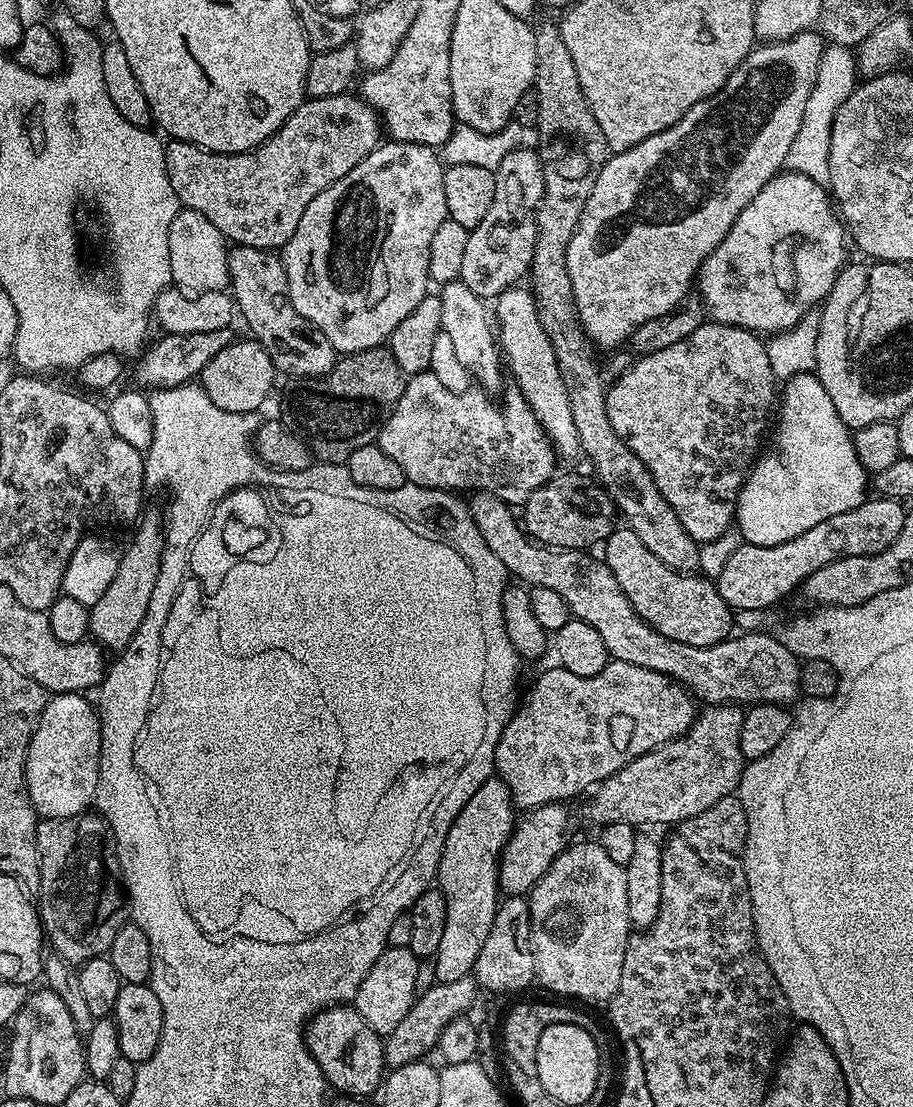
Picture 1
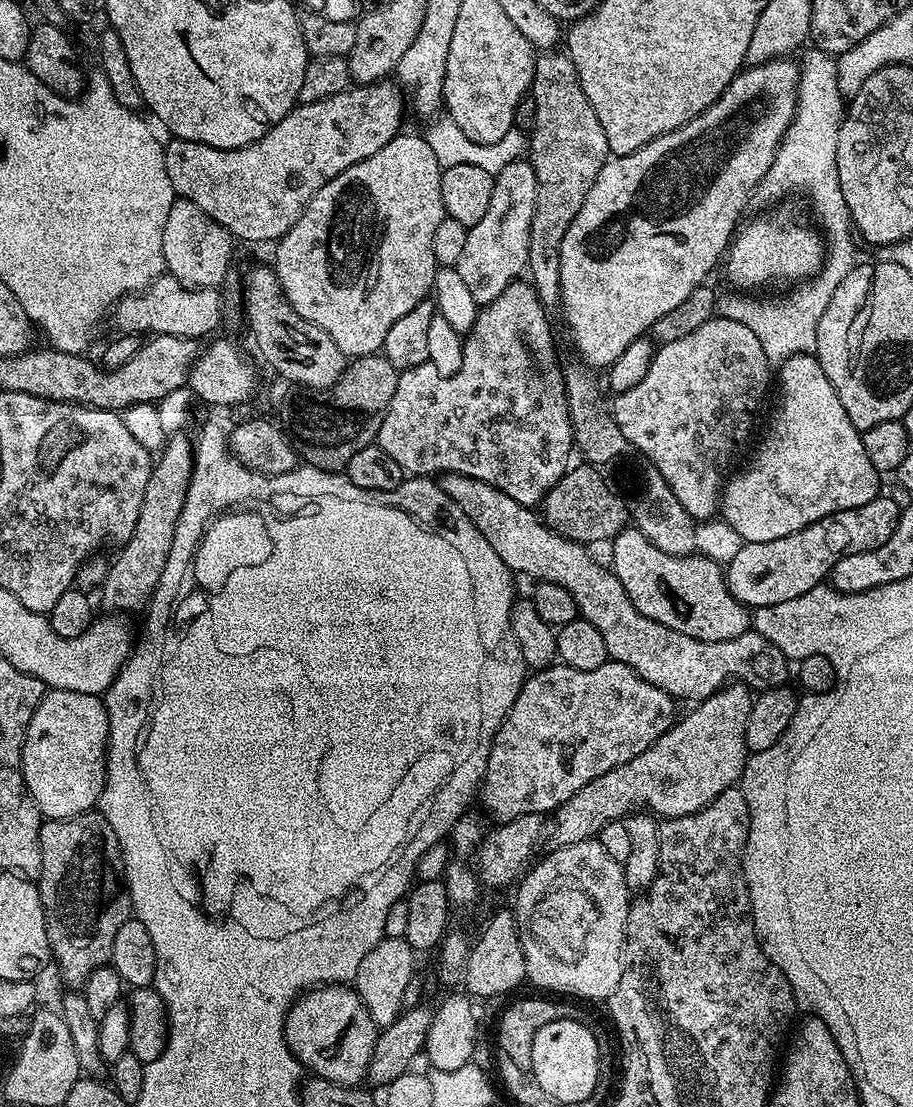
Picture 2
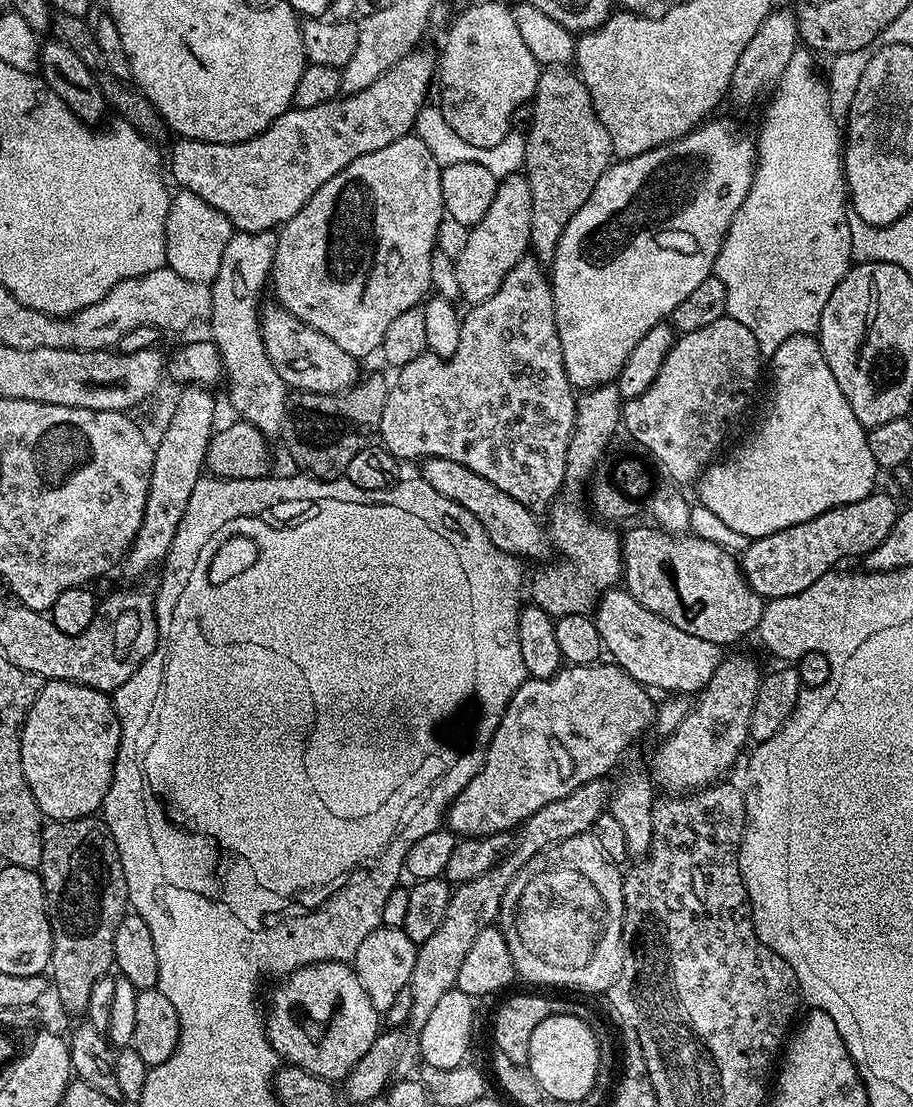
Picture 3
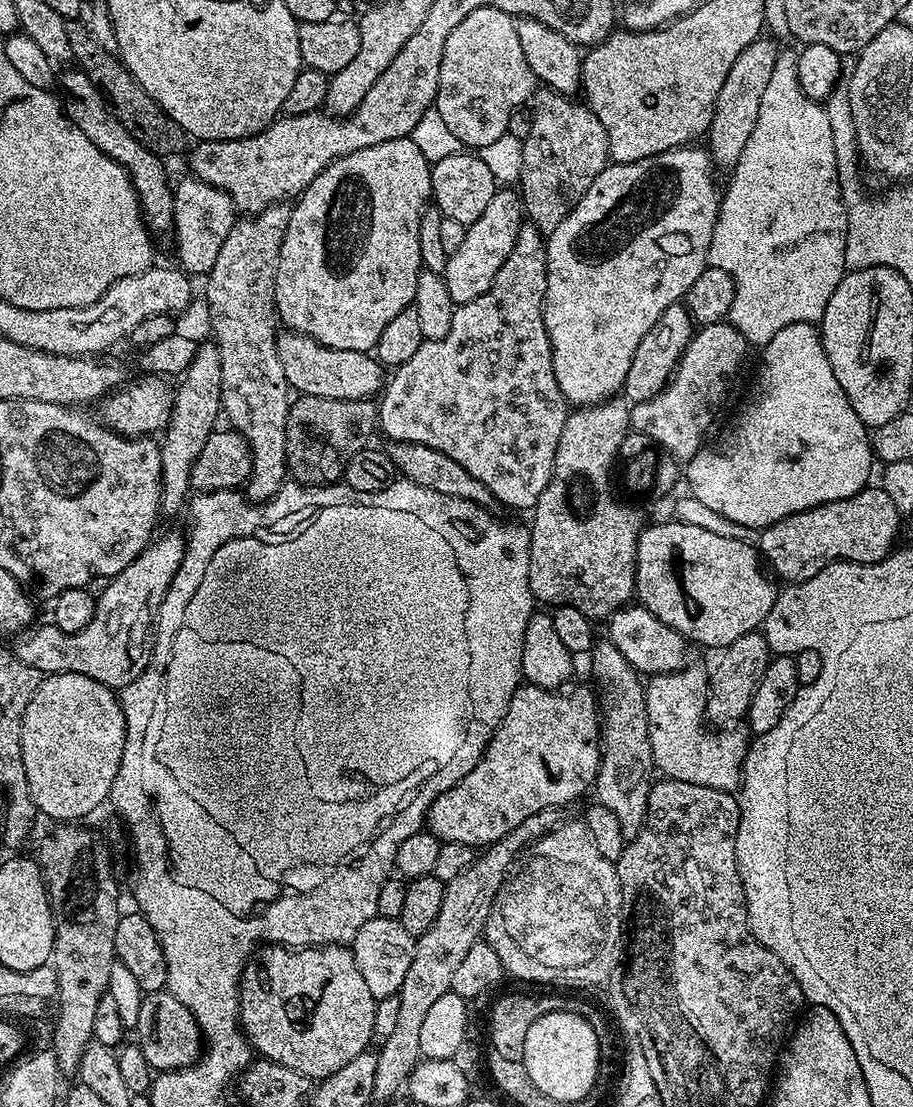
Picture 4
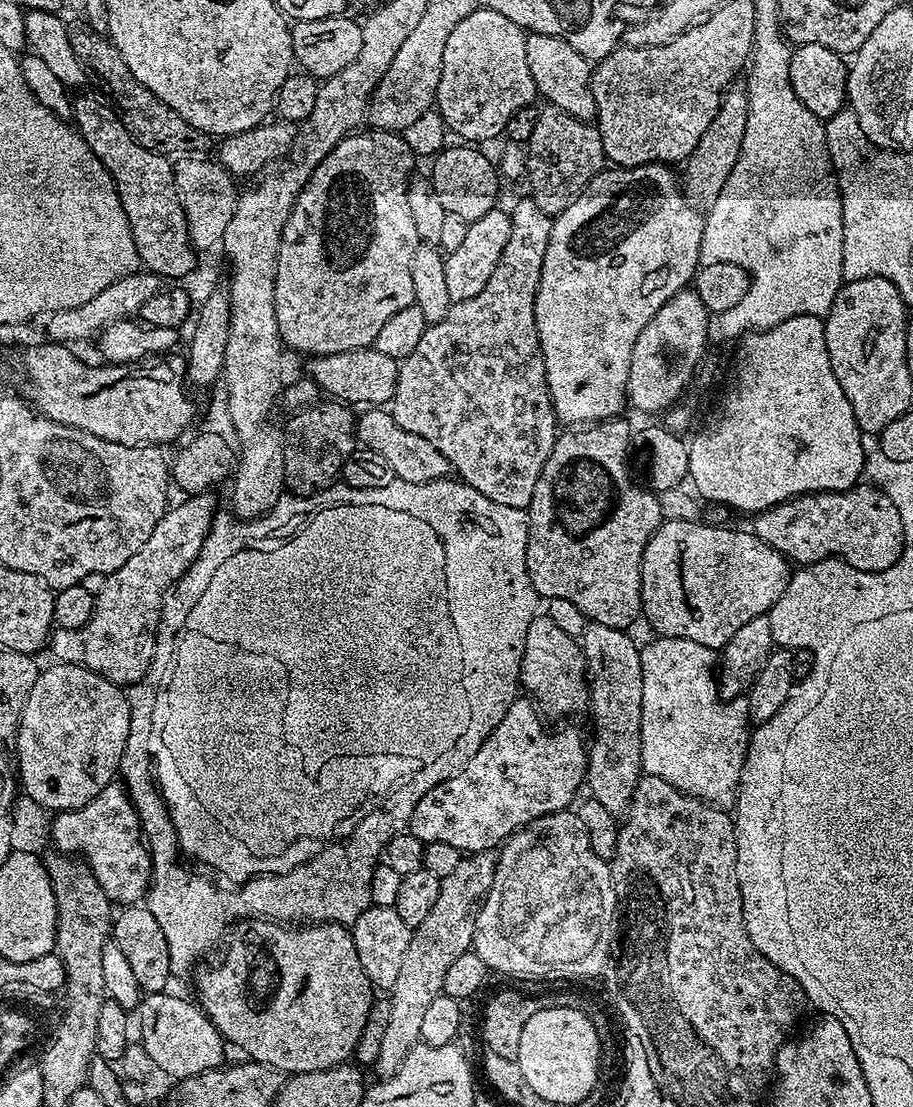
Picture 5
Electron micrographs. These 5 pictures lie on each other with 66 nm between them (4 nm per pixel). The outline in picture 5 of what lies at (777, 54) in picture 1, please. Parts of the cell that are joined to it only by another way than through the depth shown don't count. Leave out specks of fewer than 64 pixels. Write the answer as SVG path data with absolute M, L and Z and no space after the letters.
M639 164L636 168L625 168L617 171L617 176L601 175L592 181L590 188L566 210L562 210L552 221L550 230L550 246L546 246L546 258L542 258L542 274L538 282L538 294L534 298L534 322L538 326L538 338L542 346L542 358L546 362L546 382L550 386L550 398L556 411L557 421L568 426L576 426L581 422L610 420L621 415L626 408L628 399L628 379L630 378L630 358L634 354L634 342L638 342L638 334L674 298L674 294L685 291L693 283L697 268L701 267L700 247L702 246L702 230L704 229L703 211L699 212L697 205L686 195L682 180L676 176L667 164Z

